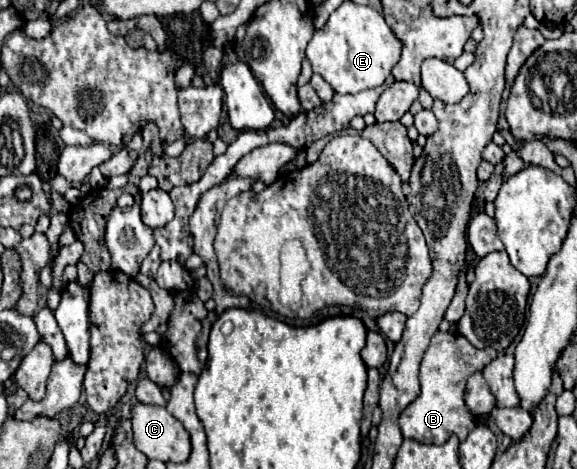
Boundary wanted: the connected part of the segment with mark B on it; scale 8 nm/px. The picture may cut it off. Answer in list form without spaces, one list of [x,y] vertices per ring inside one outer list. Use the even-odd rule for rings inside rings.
[[[436,332],[422,358],[422,368],[420,368],[422,392],[400,414],[400,430],[404,438],[414,438],[424,444],[442,446],[452,434],[456,434],[462,442],[468,436],[468,432],[476,426],[474,416],[468,412],[464,404],[466,380],[470,374],[474,374],[476,370],[482,370],[494,358],[496,358],[494,348],[478,350],[462,334]]]

